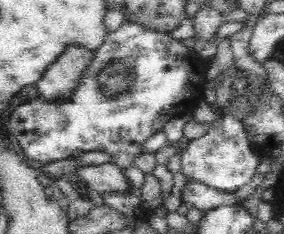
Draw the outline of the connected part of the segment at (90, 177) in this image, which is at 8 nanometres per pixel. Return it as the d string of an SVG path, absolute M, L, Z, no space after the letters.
M113 161L101 165L82 166L74 170L76 176L90 189L96 190L100 195L111 192L132 192L127 177L122 168Z

